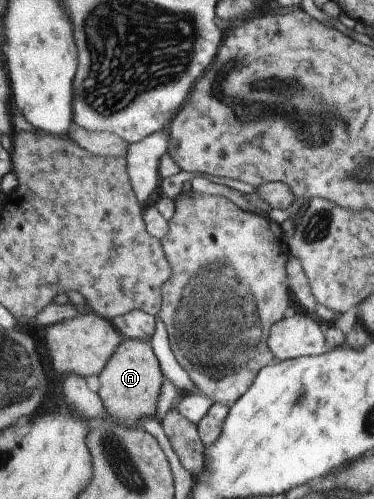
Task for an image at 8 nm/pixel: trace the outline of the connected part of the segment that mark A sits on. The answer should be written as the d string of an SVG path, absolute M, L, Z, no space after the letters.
M125 338L99 378L98 394L105 404L107 414L111 416L109 421L115 420L115 423L137 428L136 422L140 418L155 418L157 400L159 400L164 376L151 342Z

